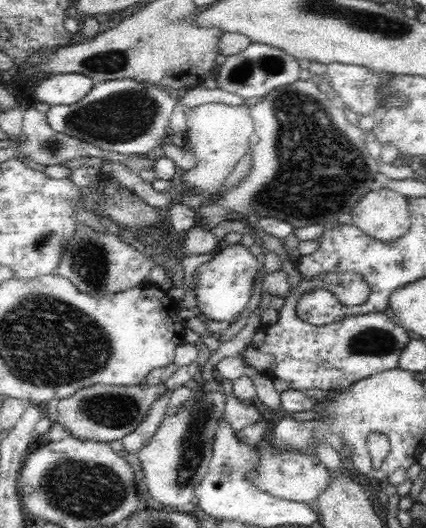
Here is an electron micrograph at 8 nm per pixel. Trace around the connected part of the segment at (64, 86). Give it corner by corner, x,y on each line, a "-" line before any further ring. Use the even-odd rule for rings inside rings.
78,74
53,75
35,85
36,103
44,102
50,106
74,104
82,100
94,86
88,76

